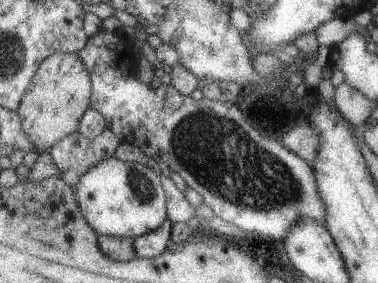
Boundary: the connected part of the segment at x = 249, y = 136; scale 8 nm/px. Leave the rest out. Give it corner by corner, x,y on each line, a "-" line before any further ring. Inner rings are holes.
97,31
93,36
87,39
84,47
76,53
81,59
84,67
90,76
90,85
92,88
90,103
88,109
97,111
106,122
109,130
116,136
119,143
127,143
131,146
137,147
147,157
158,162
167,164
170,171
175,171
183,182
197,193
202,202
209,207
216,217
219,217
227,224
232,224
238,229
241,229
245,233
255,232
260,236
268,236
273,241
281,241
283,243
286,237
287,231
300,220
311,218
315,224
321,225
326,229
325,209
323,208
322,200
319,198
316,180
313,174
313,169
303,159
300,159
297,155
294,155
291,151
288,151
282,143
277,143
273,139
267,139
267,137
257,137
257,131
247,123
243,117
242,111
237,109
235,105
231,105
229,102
219,102
216,100
209,100
208,98
202,98
199,101
194,101
189,96
180,95
170,84
161,84
156,89
151,89
149,85
138,81
134,75
134,62
131,55
136,55
135,50
131,47
131,42
125,37
121,31

